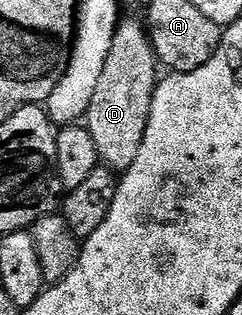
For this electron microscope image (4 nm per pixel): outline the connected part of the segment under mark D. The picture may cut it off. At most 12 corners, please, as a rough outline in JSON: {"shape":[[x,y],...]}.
{"shape":[[122,17],[83,119],[101,162],[143,148],[159,63],[146,23]]}

